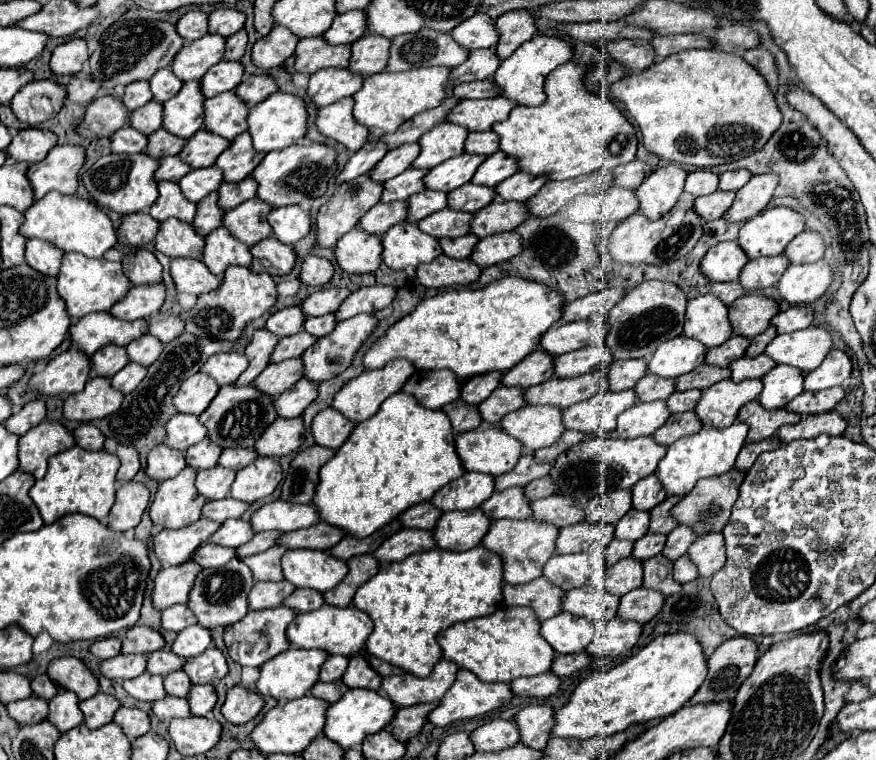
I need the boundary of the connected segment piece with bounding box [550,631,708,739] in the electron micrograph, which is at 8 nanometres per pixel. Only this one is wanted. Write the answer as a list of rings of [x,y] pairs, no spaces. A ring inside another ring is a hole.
[[[678,631],[654,637],[646,647],[610,671],[596,670],[578,683],[568,703],[556,709],[552,737],[608,737],[632,723],[664,719],[684,707],[708,675],[708,661],[700,639],[694,633]]]

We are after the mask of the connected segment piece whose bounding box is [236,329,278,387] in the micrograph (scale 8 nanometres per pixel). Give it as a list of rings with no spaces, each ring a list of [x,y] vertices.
[[[266,329],[254,331],[254,337],[252,337],[252,341],[248,343],[246,351],[244,351],[244,353],[246,353],[246,359],[248,359],[248,367],[246,367],[246,371],[236,379],[236,385],[238,385],[238,387],[250,385],[250,383],[256,379],[256,375],[262,373],[262,369],[268,365],[270,353],[272,353],[272,349],[276,347],[276,343],[278,343],[278,337],[272,335],[270,331],[266,331]]]

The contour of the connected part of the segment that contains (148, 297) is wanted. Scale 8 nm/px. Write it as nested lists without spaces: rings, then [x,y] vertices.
[[[148,285],[148,287],[130,287],[124,299],[116,301],[112,305],[110,315],[116,315],[118,319],[134,321],[134,319],[144,319],[152,313],[158,313],[160,305],[164,303],[164,285]]]

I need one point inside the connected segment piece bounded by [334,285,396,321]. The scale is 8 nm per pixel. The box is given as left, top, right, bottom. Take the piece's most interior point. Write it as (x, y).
(368, 299)

